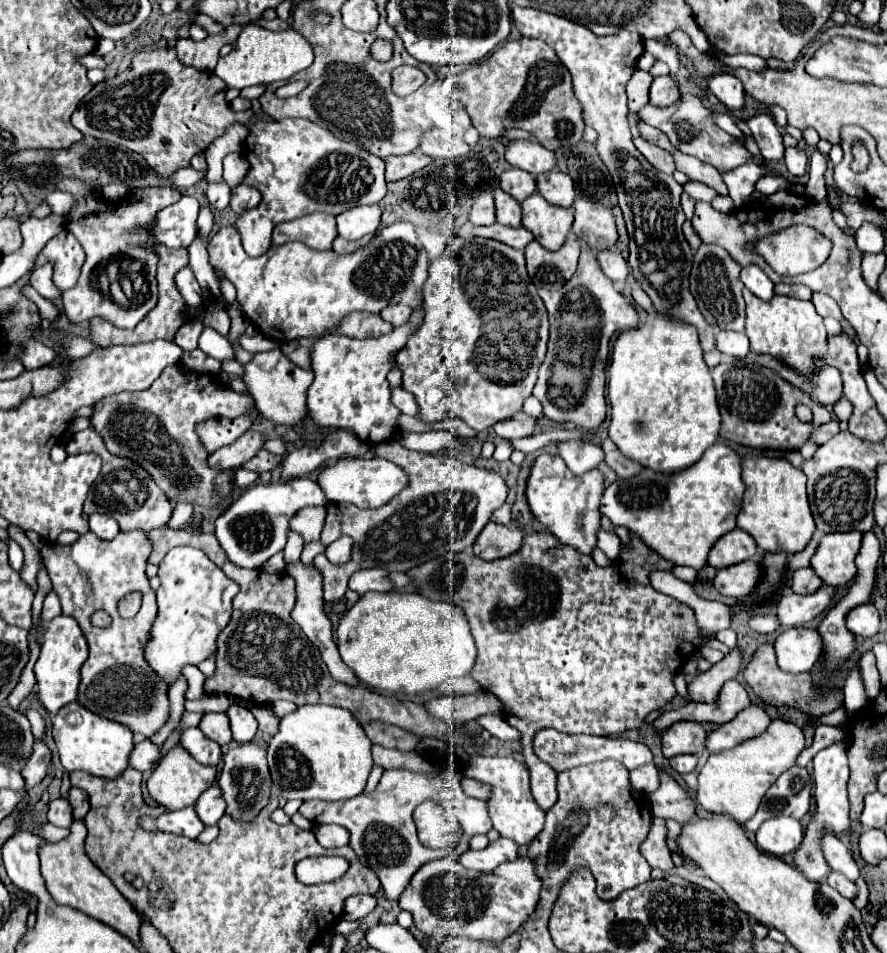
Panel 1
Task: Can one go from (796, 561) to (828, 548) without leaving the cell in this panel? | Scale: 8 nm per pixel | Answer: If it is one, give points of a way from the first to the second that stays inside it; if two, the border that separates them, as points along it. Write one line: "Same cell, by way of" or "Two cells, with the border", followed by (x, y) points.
Two cells, with the border (811, 567), (811, 559), (812, 556), (814, 556), (814, 554), (816, 553), (820, 536)

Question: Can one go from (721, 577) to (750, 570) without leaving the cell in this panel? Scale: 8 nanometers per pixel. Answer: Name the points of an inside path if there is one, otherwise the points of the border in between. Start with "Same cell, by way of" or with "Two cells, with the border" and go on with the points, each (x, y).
Same cell, by way of (736, 578)

